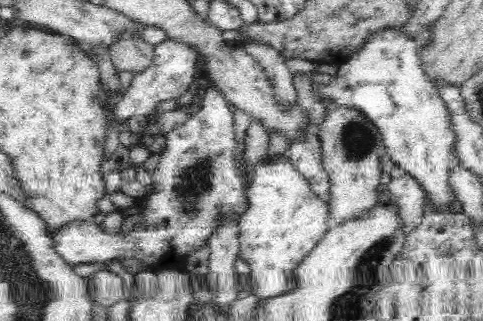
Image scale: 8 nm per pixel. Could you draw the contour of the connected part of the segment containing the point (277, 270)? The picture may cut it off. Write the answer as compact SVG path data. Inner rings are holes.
M287 155L284 157L274 162L263 160L259 165L254 166L247 192L249 205L238 220L239 257L243 258L249 266L252 296L260 302L281 297L296 288L297 268L329 229L326 225L327 204L311 189L309 182L289 162Z

